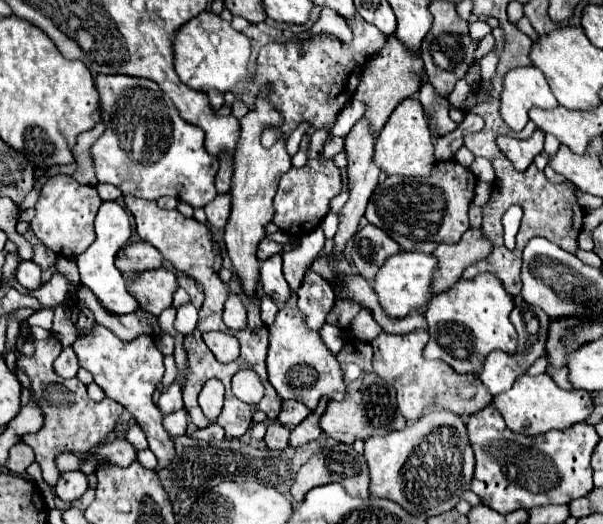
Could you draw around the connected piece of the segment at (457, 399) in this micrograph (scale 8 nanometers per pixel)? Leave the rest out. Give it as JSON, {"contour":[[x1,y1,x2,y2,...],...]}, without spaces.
{"contour":[[382,331,372,341,374,373,396,389,398,407,402,415,406,419,418,419,430,405,450,409,458,415,476,413,484,409,492,401,492,395,486,391,478,375,458,375,452,367,446,367,446,363,442,363,440,359,434,361,424,359,422,349,426,343,428,343,428,331,412,331,406,335,390,335]]}

